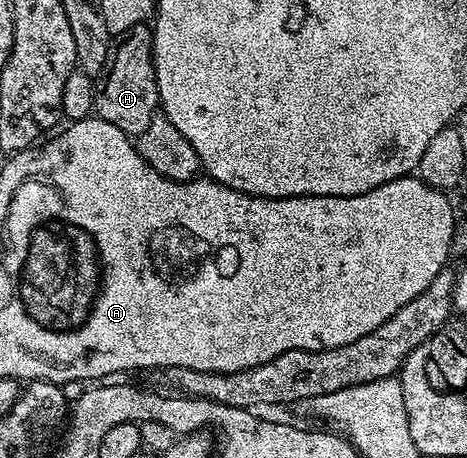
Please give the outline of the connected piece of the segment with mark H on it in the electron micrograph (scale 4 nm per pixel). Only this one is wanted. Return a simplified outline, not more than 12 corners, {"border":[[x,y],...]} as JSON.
{"border":[[145,23],[107,54],[97,119],[137,138],[159,111]]}

